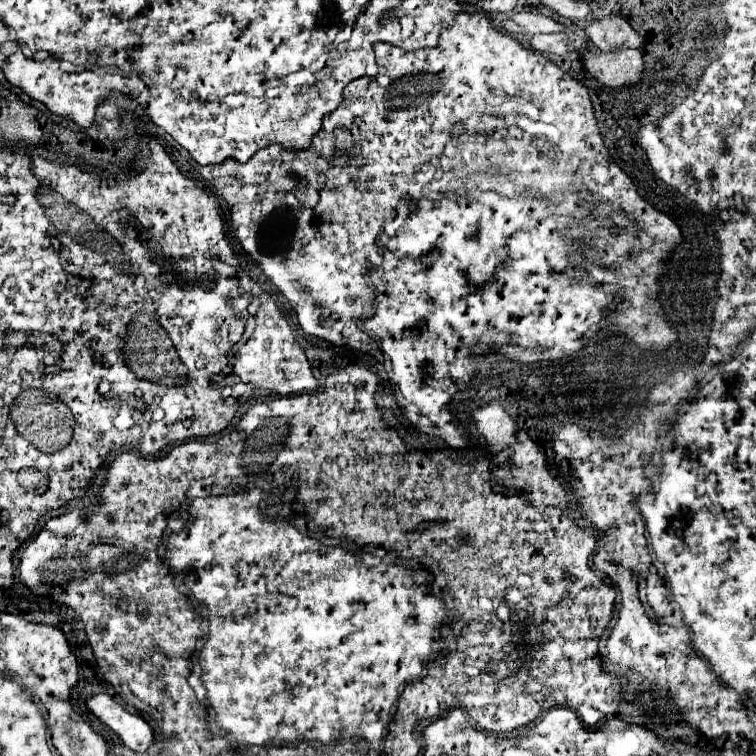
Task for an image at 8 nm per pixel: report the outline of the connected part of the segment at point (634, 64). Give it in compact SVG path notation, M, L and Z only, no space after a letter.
M618 49L610 53L584 51L584 67L600 83L622 91L642 81L644 59L638 49Z

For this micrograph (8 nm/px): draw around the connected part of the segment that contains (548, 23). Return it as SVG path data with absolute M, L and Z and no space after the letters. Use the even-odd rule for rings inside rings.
M516 13L502 23L502 27L512 35L536 35L536 33L558 33L564 31L564 25L544 17L540 13Z

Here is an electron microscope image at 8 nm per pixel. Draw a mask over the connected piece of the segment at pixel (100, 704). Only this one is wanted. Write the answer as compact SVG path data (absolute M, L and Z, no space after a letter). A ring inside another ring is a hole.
M98 693L92 699L88 699L88 709L114 733L120 735L126 747L130 747L136 753L146 753L148 747L154 741L152 727L140 717L130 711L126 711L122 705L118 705L110 695Z

